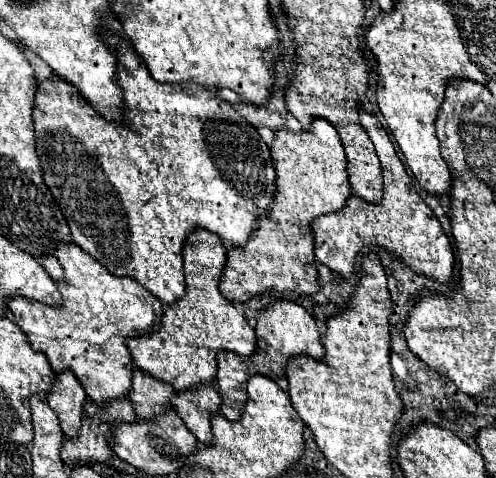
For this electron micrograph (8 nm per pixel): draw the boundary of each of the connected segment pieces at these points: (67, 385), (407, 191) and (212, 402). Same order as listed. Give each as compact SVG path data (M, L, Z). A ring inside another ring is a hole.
M65 370L55 376L55 384L47 394L47 404L55 410L59 418L59 426L65 436L75 436L81 426L83 402L87 394L81 382L73 376L73 372Z
M363 108L359 110L359 120L371 142L375 144L375 152L381 162L383 198L377 204L369 204L365 200L359 200L359 196L351 194L341 210L315 218L311 222L311 232L315 238L317 260L329 266L333 272L341 274L343 278L349 278L353 274L357 258L367 252L369 244L377 244L403 258L403 262L411 266L417 274L447 284L453 272L453 250L449 238L445 236L433 210L423 202L417 188L413 186L385 126Z
M201 384L193 392L175 392L171 400L191 434L203 444L211 444L211 416L219 412L219 404L221 396L213 384Z

